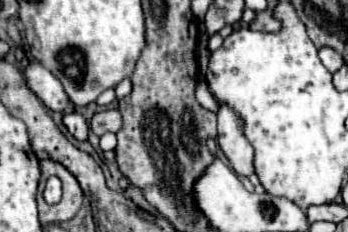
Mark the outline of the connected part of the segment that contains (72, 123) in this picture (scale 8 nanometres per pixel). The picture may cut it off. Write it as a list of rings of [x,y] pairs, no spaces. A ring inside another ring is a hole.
[[[66,113],[62,121],[64,121],[64,125],[68,127],[68,131],[70,131],[78,141],[86,141],[86,137],[88,137],[88,123],[84,121],[82,115],[78,115],[78,113]]]

